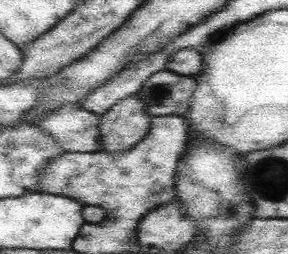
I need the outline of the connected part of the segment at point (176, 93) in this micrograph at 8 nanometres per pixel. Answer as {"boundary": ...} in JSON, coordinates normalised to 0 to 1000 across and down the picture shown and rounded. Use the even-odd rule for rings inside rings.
{"boundary":[[[573,272],[510,311],[497,350],[476,366],[476,390],[497,382],[497,421],[510,413],[510,453],[524,461],[642,461],[677,343],[677,303]]]}

